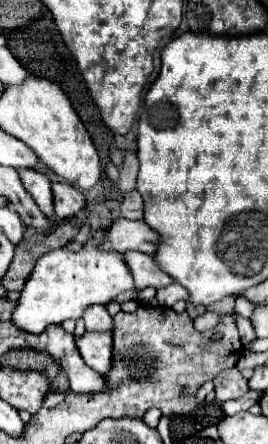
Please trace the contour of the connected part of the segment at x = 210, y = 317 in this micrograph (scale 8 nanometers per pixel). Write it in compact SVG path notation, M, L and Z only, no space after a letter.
M205 311L203 315L199 315L199 317L195 319L195 329L197 329L197 331L205 331L205 329L215 327L219 321L221 321L221 313Z

